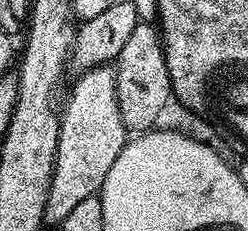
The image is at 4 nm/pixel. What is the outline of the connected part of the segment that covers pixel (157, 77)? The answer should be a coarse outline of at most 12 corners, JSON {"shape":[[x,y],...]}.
{"shape":[[139,23],[114,61],[128,133],[150,132],[172,103],[163,38]]}

